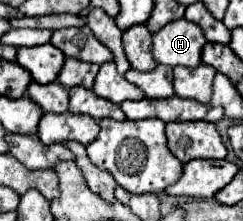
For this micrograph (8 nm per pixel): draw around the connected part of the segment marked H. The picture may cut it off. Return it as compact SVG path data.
M181 18L169 22L153 34L153 58L157 64L175 67L197 67L201 61L201 50L207 44L203 30Z

